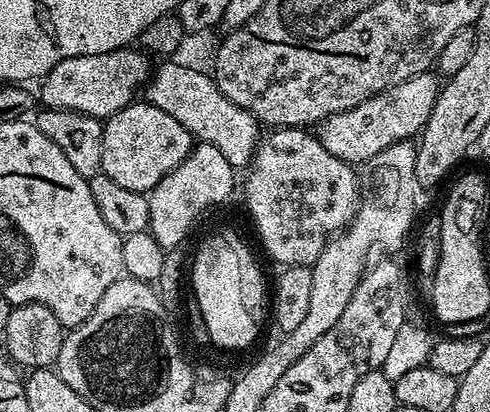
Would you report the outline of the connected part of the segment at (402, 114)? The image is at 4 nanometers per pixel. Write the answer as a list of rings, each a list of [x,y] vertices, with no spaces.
[[[433,71],[416,74],[368,98],[368,102],[360,102],[360,106],[352,106],[352,110],[329,116],[317,125],[318,141],[324,150],[328,150],[328,154],[336,154],[336,158],[345,164],[365,165],[376,154],[388,150],[388,146],[401,140],[410,140],[421,133],[422,127],[428,122],[428,114],[432,114],[432,106],[436,106],[439,87],[439,77]]]

